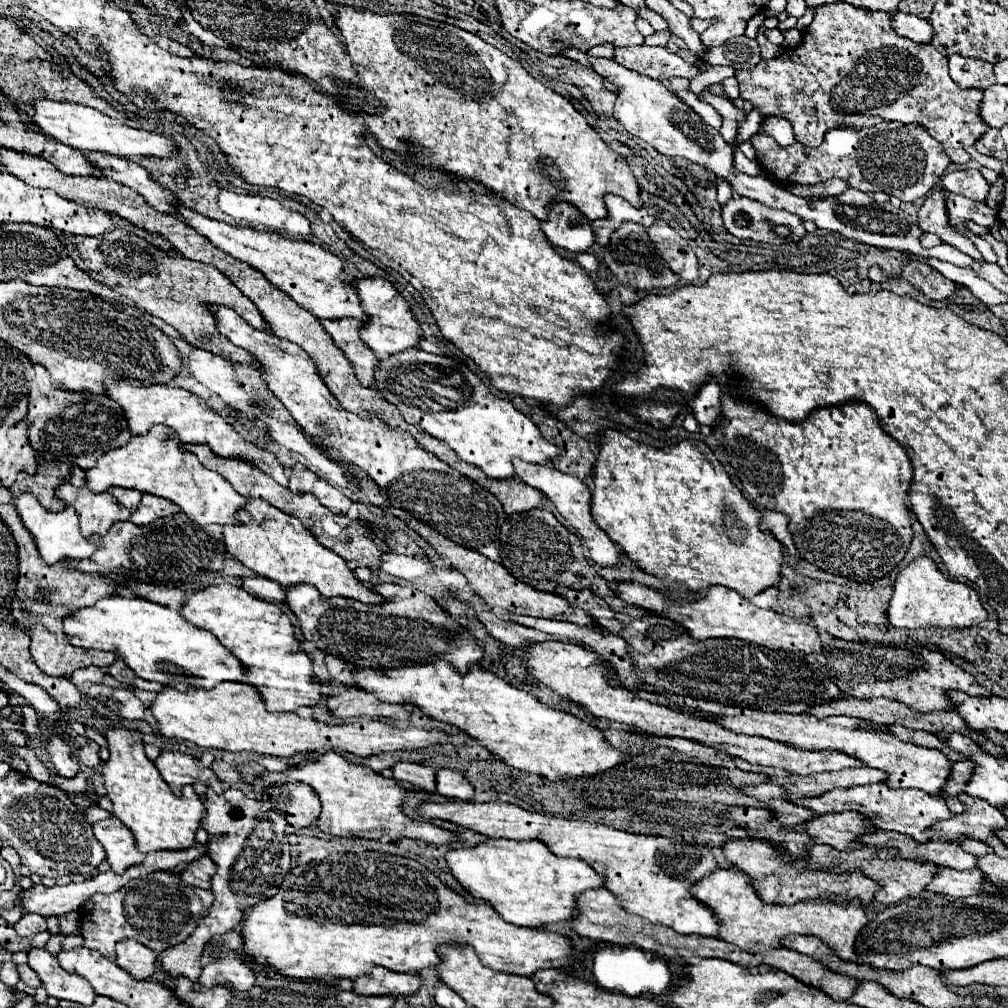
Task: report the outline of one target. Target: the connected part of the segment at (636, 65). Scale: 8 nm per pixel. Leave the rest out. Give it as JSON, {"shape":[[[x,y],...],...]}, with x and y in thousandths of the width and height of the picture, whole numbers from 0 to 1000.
{"shape":[[[641,44],[627,48],[611,48],[609,60],[633,73],[661,81],[667,75],[690,77],[696,69],[690,63],[681,62],[673,54],[663,52],[661,48],[647,48]]]}

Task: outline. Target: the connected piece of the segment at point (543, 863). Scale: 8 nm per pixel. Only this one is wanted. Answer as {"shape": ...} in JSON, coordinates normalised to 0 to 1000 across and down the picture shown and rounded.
{"shape":[[[484,833],[480,837],[474,837],[470,841],[450,841],[442,847],[442,855],[446,859],[446,865],[454,871],[454,875],[470,889],[480,891],[490,899],[490,903],[506,917],[522,919],[522,921],[534,921],[548,915],[560,915],[563,911],[569,911],[571,907],[571,893],[577,887],[577,883],[597,881],[599,869],[591,867],[583,855],[575,851],[556,851],[540,839],[536,833],[526,835],[512,835],[512,833]]]}

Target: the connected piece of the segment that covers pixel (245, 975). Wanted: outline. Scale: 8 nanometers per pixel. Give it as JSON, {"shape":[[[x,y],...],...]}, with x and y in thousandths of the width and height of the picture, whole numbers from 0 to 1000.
{"shape":[[[228,923],[224,929],[210,931],[198,948],[200,978],[226,978],[230,982],[248,982],[252,978],[252,960],[236,944],[240,942],[240,927]]]}

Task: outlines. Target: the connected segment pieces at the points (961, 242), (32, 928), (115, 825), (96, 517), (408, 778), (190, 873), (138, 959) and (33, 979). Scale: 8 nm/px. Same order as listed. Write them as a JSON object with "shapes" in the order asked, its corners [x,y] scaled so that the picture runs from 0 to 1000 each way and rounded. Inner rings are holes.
{"shapes":[[[[927,188],[917,204],[911,208],[911,218],[913,218],[913,226],[917,230],[925,230],[929,234],[933,234],[937,240],[944,242],[946,246],[958,250],[960,254],[964,254],[966,258],[974,258],[972,250],[968,248],[968,244],[964,242],[964,238],[958,232],[952,232],[952,228],[948,228],[938,212],[938,202],[931,200],[933,196],[933,188]]],[[[24,907],[16,917],[14,917],[14,923],[20,927],[20,929],[34,929],[38,925],[42,925],[46,921],[46,915],[42,909],[38,907]]],[[[111,810],[107,813],[95,815],[91,821],[93,829],[105,843],[109,861],[115,867],[121,867],[125,861],[143,855],[145,847],[139,847],[139,843],[135,843],[135,831],[131,831],[131,825],[117,812]]],[[[63,478],[56,484],[56,492],[77,506],[79,510],[79,524],[83,532],[91,530],[105,530],[107,522],[117,516],[129,516],[129,506],[121,502],[111,490],[99,488],[91,490],[85,482],[75,484],[69,478]]],[[[395,756],[389,762],[389,770],[397,776],[403,776],[407,780],[413,780],[415,784],[433,786],[433,772],[431,762],[419,760],[419,758],[407,758],[407,756]]],[[[202,847],[200,851],[192,853],[179,869],[181,869],[181,873],[185,877],[208,883],[208,879],[210,879],[210,867],[212,865],[214,865],[214,857],[206,851],[206,847]]],[[[125,931],[115,937],[115,956],[127,962],[133,970],[143,972],[155,962],[155,944],[147,942],[147,938],[141,938],[135,933]]],[[[18,956],[18,966],[20,966],[20,972],[24,972],[28,978],[32,980],[40,980],[40,970],[38,966],[28,958],[28,956]]]]}

